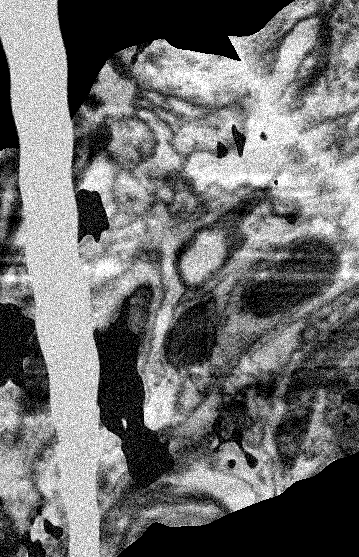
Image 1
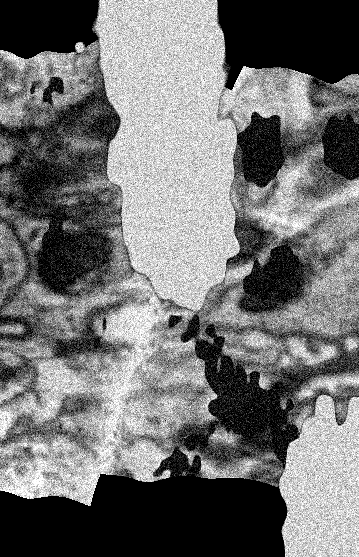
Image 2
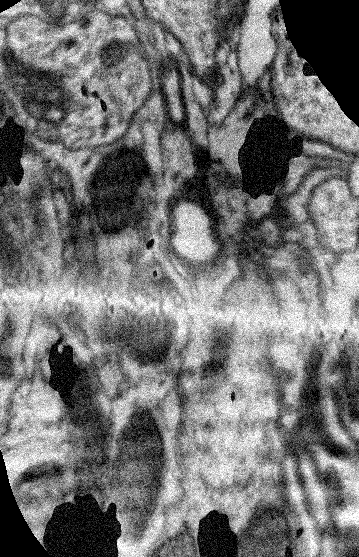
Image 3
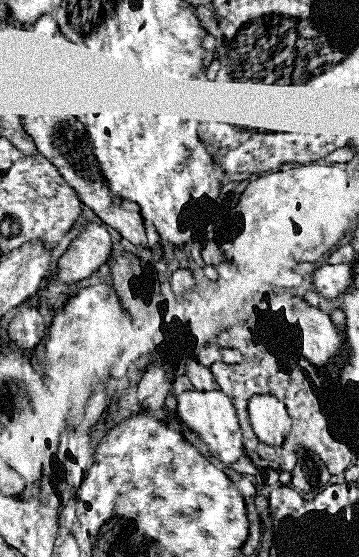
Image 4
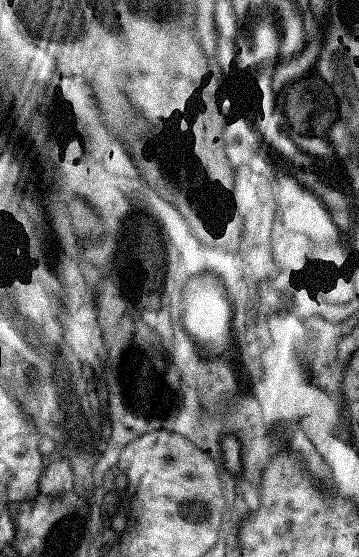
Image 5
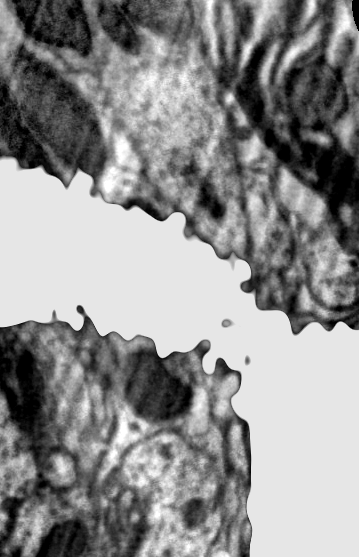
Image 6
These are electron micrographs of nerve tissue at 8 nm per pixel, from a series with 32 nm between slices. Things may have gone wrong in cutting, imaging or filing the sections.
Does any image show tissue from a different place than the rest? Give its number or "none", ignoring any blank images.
4

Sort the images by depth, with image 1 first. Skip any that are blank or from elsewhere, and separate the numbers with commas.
1, 5, 2, 3, 6

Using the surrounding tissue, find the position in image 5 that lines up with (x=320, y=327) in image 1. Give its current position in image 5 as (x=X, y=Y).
(x=90, y=385)

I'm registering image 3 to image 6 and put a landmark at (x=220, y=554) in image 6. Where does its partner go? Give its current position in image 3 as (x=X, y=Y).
(x=117, y=2)

